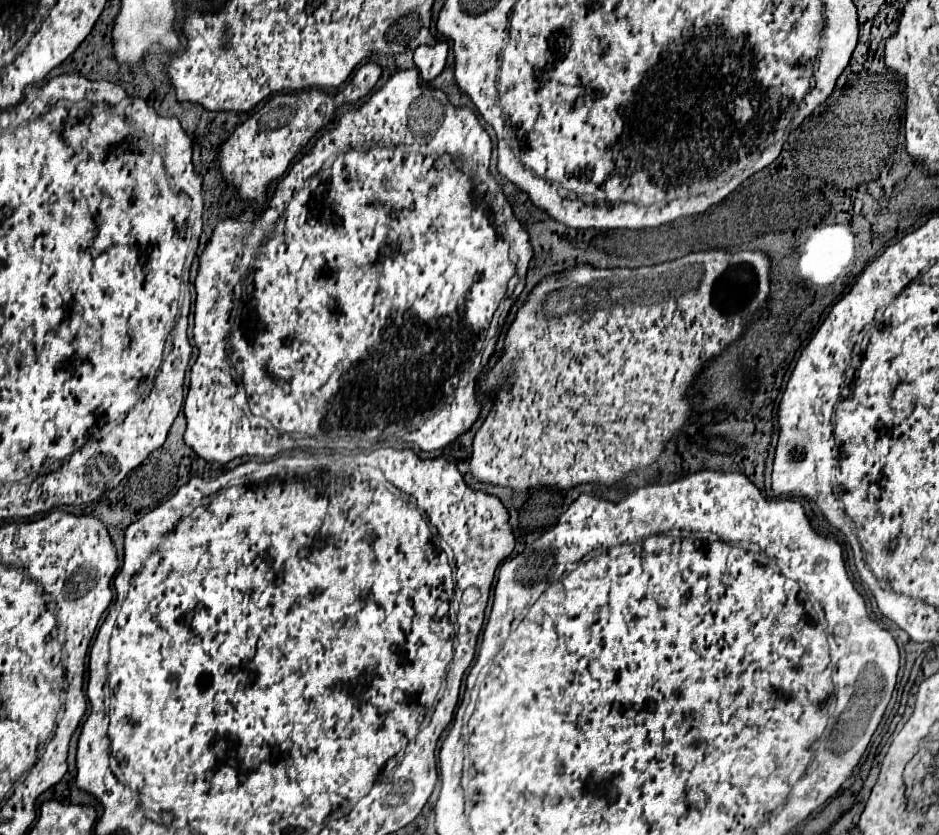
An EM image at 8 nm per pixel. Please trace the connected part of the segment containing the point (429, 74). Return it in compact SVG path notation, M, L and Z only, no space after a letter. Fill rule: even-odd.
M437 42L435 46L421 46L415 50L415 66L425 82L437 78L445 68L447 60L447 42Z

